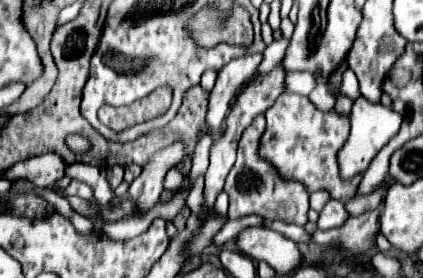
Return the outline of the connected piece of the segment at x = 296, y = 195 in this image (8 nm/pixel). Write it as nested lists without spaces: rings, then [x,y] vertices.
[[[259,115],[239,139],[237,161],[231,167],[223,189],[229,195],[229,217],[239,219],[245,215],[261,215],[267,219],[305,225],[309,211],[309,193],[297,181],[283,181],[283,177],[279,177],[279,173],[275,173],[275,169],[271,169],[271,165],[267,165],[265,159],[259,157],[259,139],[263,135],[263,129],[265,117]]]

